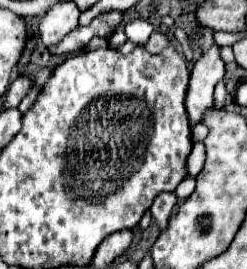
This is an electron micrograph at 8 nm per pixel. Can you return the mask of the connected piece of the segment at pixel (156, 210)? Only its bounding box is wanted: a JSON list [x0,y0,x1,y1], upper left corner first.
[151,193,177,231]

